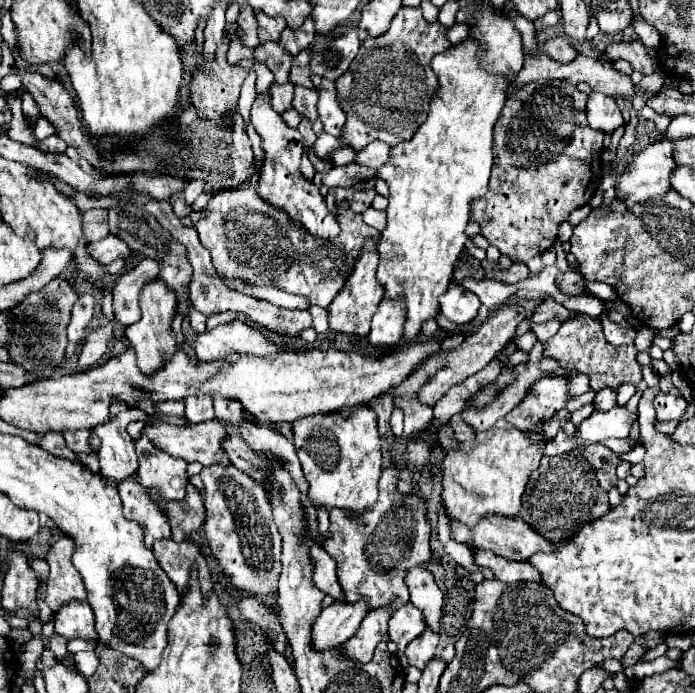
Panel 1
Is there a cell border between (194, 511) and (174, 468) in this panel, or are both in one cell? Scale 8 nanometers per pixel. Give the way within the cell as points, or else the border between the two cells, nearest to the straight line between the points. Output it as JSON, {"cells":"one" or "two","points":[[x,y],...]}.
{"cells":"two","points":[[163,499],[171,501],[183,500],[185,497],[187,497],[187,487],[189,483]]}

